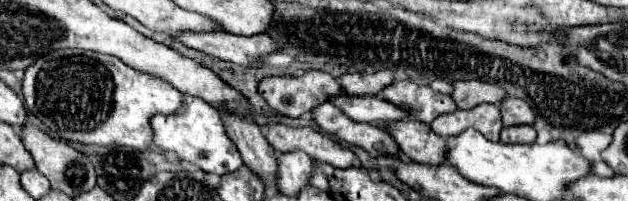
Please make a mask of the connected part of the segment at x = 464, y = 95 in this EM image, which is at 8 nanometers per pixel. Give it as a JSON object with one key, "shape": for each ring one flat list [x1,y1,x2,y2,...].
{"shape":[[457,81,453,83,453,99,459,109,473,109,479,103,501,103,507,93,493,83]]}

